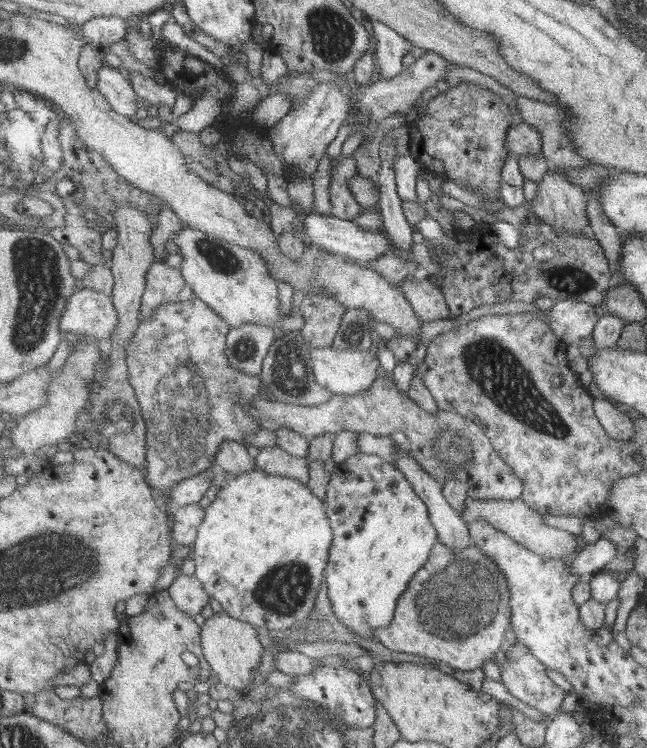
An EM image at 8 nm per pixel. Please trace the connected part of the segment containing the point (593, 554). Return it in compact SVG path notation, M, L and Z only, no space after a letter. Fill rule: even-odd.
M600 538L592 545L583 545L583 548L577 552L574 558L567 561L569 570L573 574L591 574L595 575L605 570L609 562L613 562L618 554L624 550L617 547L615 542L609 539Z

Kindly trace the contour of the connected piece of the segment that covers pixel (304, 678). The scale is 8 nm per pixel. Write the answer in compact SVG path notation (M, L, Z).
M320 664L308 675L299 675L294 678L295 684L291 685L293 694L311 700L315 705L323 706L329 713L338 718L343 718L345 724L351 727L373 727L377 719L378 709L374 692L365 676L347 666L333 666Z

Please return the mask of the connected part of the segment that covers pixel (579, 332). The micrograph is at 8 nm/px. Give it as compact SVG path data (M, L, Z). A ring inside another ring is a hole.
M577 298L557 300L546 312L553 334L564 344L579 343L581 338L593 336L599 319L592 304Z

